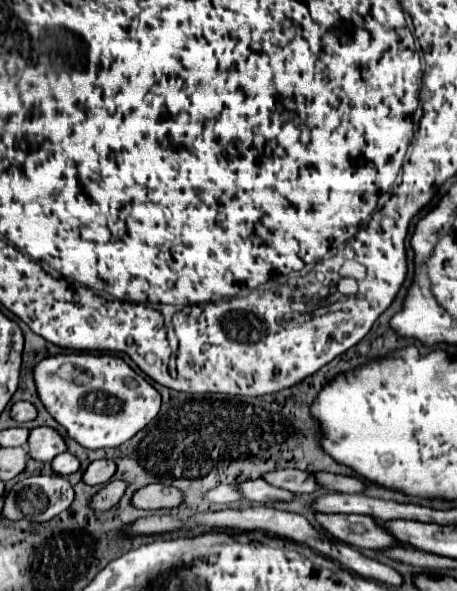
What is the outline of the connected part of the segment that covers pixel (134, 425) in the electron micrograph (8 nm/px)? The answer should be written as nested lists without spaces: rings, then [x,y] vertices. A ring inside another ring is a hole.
[[[71,352],[45,358],[35,366],[35,384],[39,398],[51,416],[67,428],[73,440],[89,450],[121,446],[147,426],[161,406],[159,392],[145,382],[141,374],[129,368],[123,358],[113,354]],[[63,364],[73,364],[91,374],[73,374],[73,380],[65,380],[59,376]]]

